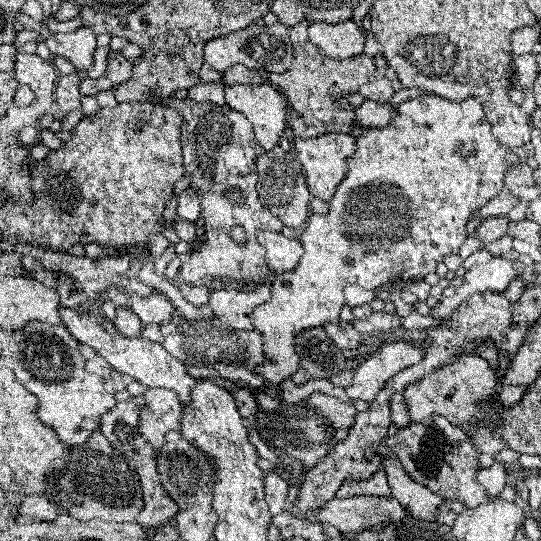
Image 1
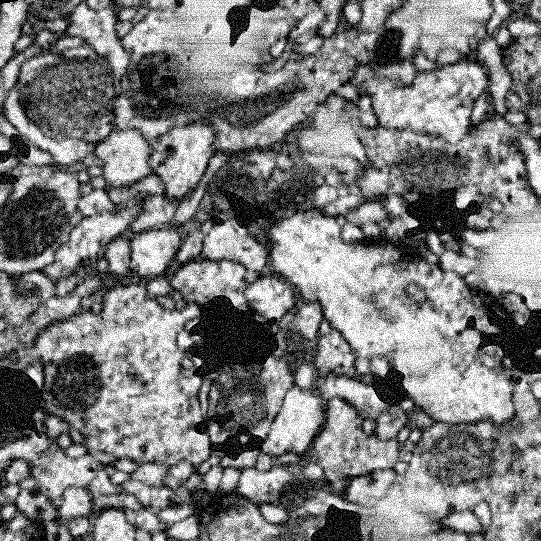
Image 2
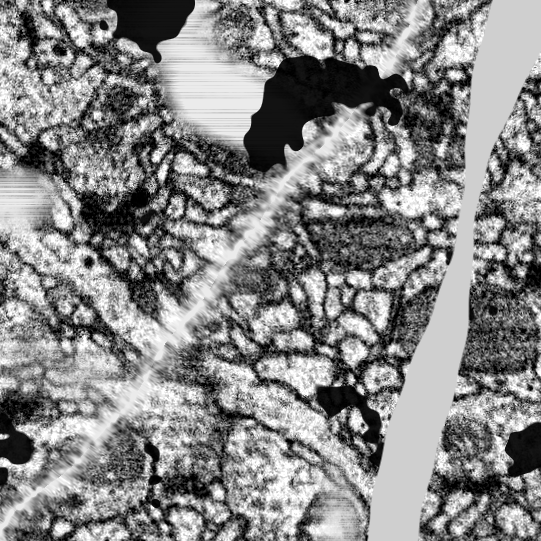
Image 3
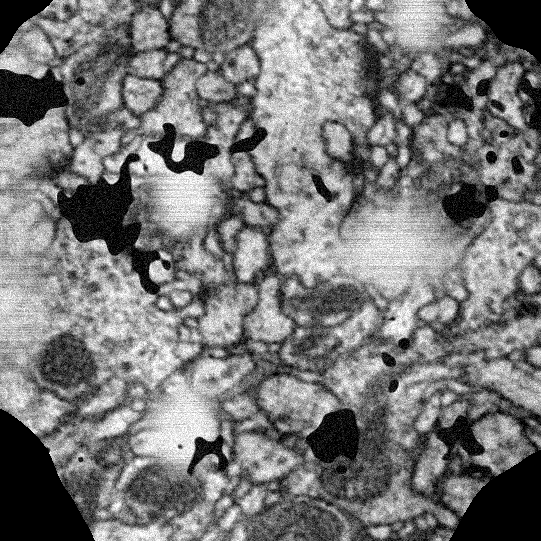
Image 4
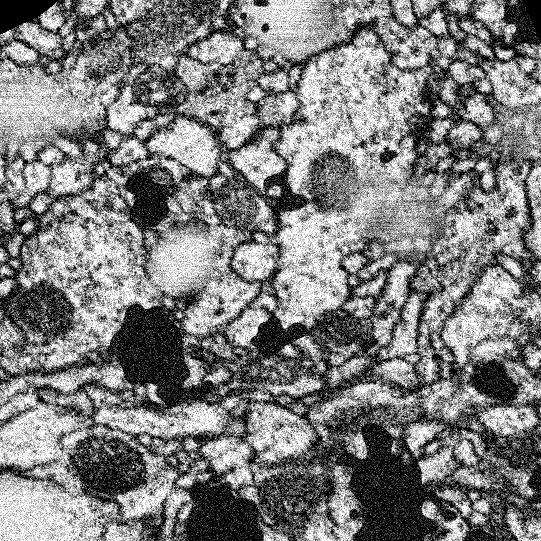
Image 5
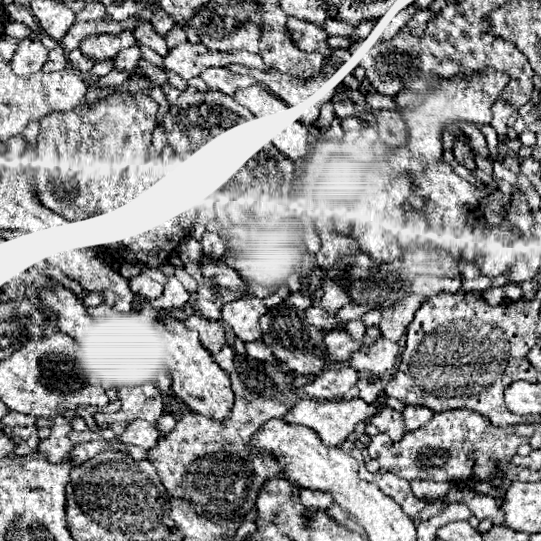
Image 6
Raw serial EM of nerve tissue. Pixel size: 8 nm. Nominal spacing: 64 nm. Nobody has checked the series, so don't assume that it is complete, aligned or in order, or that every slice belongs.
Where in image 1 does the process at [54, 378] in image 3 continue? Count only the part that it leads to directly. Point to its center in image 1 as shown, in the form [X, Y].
[163, 411]

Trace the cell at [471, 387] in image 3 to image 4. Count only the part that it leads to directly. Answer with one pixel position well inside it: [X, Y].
[454, 285]

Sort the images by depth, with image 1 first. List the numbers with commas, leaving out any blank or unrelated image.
1, 5, 2, 4, 6, 3

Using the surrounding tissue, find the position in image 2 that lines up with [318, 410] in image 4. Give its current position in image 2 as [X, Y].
[184, 150]

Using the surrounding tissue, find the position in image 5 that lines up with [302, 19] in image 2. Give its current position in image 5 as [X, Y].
[446, 462]

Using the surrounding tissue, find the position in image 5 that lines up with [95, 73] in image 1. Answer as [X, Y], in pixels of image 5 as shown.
[19, 190]

